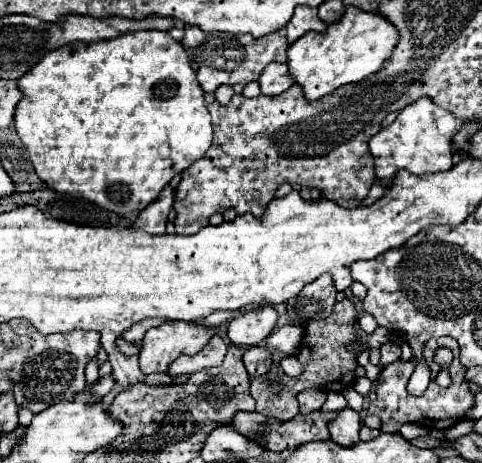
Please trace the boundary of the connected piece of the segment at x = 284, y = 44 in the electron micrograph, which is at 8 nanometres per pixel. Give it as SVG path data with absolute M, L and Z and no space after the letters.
M186 26L184 28L186 36L182 40L182 46L188 52L190 66L194 68L198 82L204 92L214 92L218 86L228 84L234 88L234 92L242 92L242 88L256 80L262 70L270 62L286 62L286 52L288 52L288 40L286 40L286 30L278 30L274 34L268 34L266 38L248 38L244 36L234 36L234 34L206 34L198 30L196 26Z

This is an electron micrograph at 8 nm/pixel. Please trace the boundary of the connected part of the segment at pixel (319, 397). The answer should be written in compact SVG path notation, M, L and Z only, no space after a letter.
M310 388L310 390L300 392L300 394L296 396L296 400L298 400L298 404L300 404L300 412L302 412L302 414L310 414L310 412L322 408L322 404L324 404L324 400L326 400L326 394L324 394L322 390Z

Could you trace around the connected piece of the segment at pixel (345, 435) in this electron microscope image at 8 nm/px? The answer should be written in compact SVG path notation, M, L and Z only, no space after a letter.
M344 408L338 416L328 424L330 438L340 446L354 446L358 444L360 432L360 416L352 408Z

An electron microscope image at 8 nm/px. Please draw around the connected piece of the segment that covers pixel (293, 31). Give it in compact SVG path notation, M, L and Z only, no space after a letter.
M298 6L298 10L292 16L292 22L286 26L286 30L288 30L290 44L292 44L294 40L298 40L300 36L304 36L306 32L324 32L326 24L320 22L316 8Z

